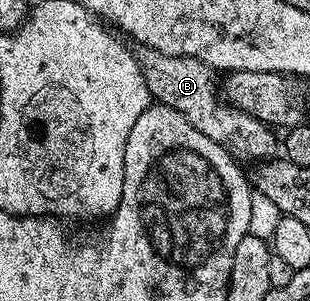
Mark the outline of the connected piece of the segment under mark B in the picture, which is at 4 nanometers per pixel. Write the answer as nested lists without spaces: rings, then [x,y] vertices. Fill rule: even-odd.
[[[146,49],[138,55],[138,64],[142,67],[142,76],[155,104],[176,109],[176,113],[185,117],[192,129],[200,129],[204,137],[216,141],[231,155],[242,161],[266,161],[275,154],[275,132],[256,117],[244,113],[239,107],[232,107],[229,103],[220,101],[220,87],[216,79],[214,83],[215,72],[208,65],[204,65],[204,61],[196,57],[165,55]]]

